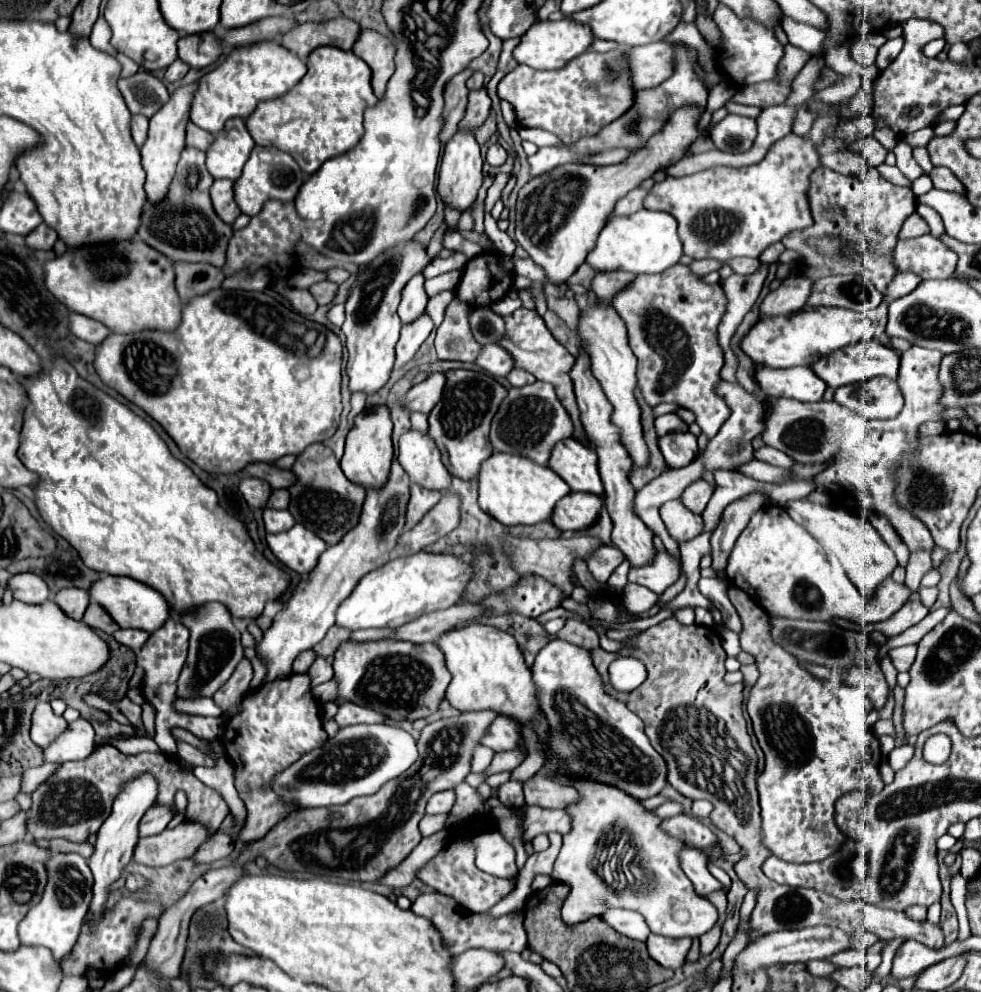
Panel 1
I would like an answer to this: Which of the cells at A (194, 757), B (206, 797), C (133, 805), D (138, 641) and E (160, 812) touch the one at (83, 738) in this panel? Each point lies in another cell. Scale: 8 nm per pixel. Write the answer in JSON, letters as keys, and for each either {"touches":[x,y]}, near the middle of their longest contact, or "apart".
{"A":"apart","B":{"touches":[79,758]},"C":"apart","D":"apart","E":"apart"}

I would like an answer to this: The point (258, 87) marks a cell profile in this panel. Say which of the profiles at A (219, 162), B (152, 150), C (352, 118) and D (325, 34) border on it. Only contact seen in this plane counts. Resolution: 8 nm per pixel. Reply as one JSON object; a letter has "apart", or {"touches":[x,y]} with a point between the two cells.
{"A":{"touches":[229,120]},"B":{"touches":[191,102]},"C":{"touches":[282,95]},"D":{"touches":[290,51]}}

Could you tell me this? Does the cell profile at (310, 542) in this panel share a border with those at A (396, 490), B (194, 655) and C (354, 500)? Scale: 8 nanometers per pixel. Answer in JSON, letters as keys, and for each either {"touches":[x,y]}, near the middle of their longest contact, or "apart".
{"A":{"touches":[317,560]},"B":"apart","C":{"touches":[313,531]}}

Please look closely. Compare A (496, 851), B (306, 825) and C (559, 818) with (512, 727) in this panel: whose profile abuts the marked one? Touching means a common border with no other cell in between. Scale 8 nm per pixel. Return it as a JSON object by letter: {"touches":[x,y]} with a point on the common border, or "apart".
{"A":"apart","B":{"touches":[487,729]},"C":"apart"}

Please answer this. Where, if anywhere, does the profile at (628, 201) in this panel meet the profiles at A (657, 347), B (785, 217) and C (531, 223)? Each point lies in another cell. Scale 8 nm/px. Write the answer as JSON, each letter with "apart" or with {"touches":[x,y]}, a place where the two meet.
{"A":"apart","B":{"touches":[643,198]},"C":{"touches":[622,197]}}

